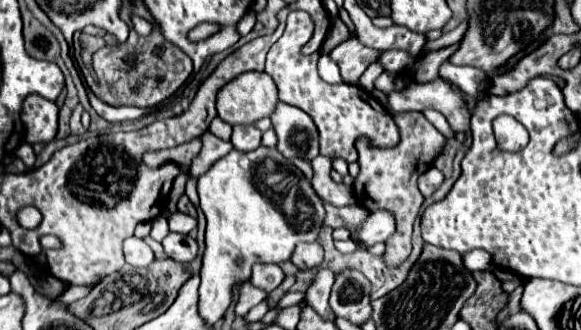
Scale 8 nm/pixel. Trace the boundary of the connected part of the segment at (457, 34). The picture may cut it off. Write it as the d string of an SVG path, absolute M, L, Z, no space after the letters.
M463 22L461 26L457 26L457 28L451 30L451 32L445 32L439 40L433 40L433 42L425 44L423 54L427 54L427 52L435 52L435 50L441 50L441 48L451 46L451 44L457 44L457 42L463 38L463 32L465 32L465 30L467 30L467 22Z

